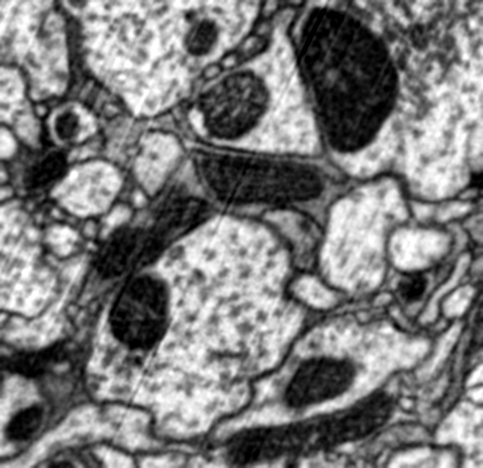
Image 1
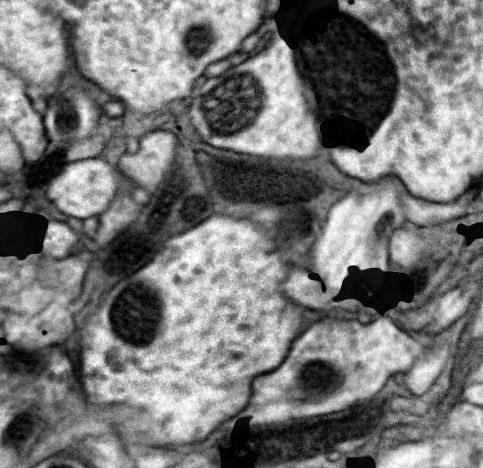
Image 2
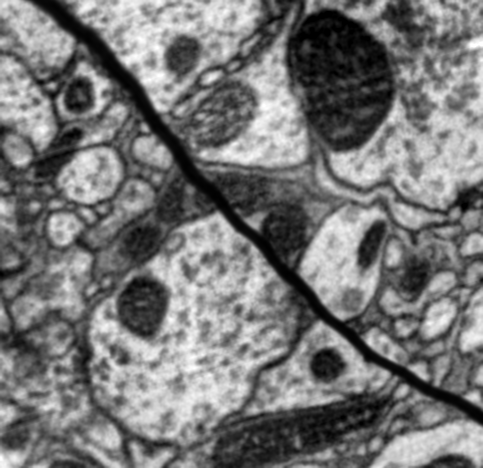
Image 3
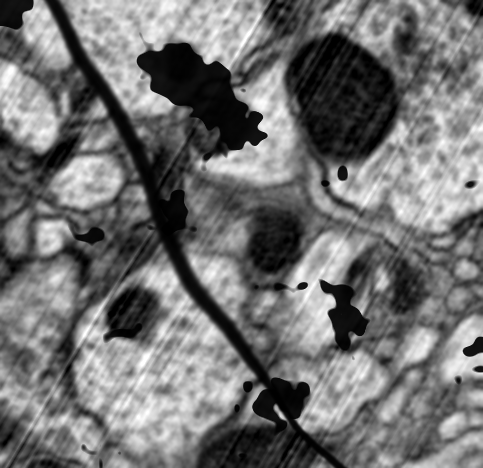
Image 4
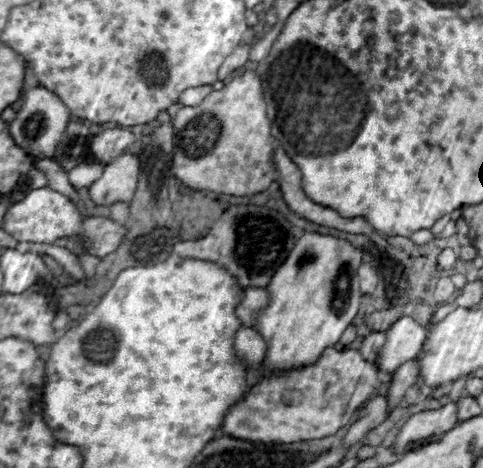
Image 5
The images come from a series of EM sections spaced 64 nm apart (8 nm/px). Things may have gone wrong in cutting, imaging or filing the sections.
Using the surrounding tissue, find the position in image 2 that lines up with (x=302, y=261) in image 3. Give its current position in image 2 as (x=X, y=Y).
(x=312, y=250)

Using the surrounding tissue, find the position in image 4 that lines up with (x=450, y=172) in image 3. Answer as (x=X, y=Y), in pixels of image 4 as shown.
(x=449, y=196)

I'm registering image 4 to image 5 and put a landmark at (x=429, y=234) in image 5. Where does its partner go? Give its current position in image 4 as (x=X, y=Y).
(x=447, y=240)

